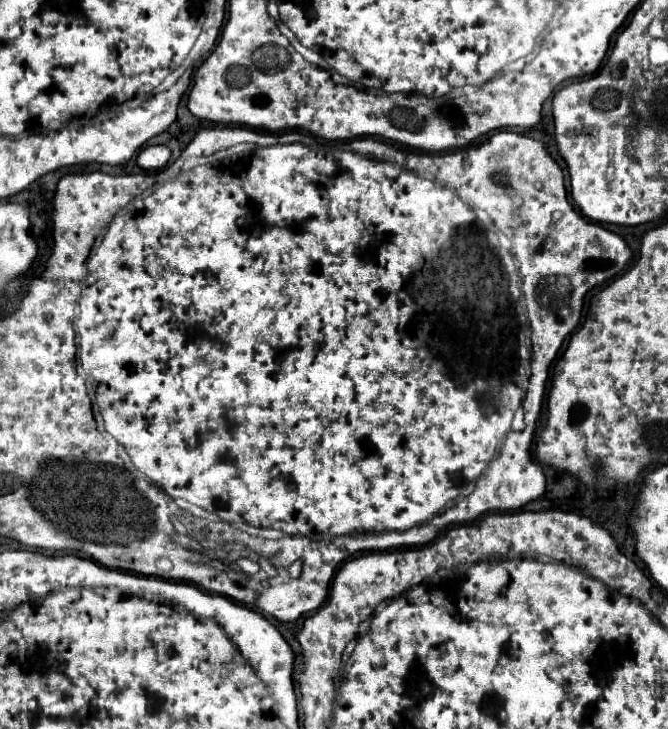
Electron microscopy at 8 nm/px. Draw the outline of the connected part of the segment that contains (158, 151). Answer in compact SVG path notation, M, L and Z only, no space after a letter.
M155 145L155 147L147 147L137 157L137 164L146 171L154 171L165 167L169 157L171 157L171 151L165 145Z

